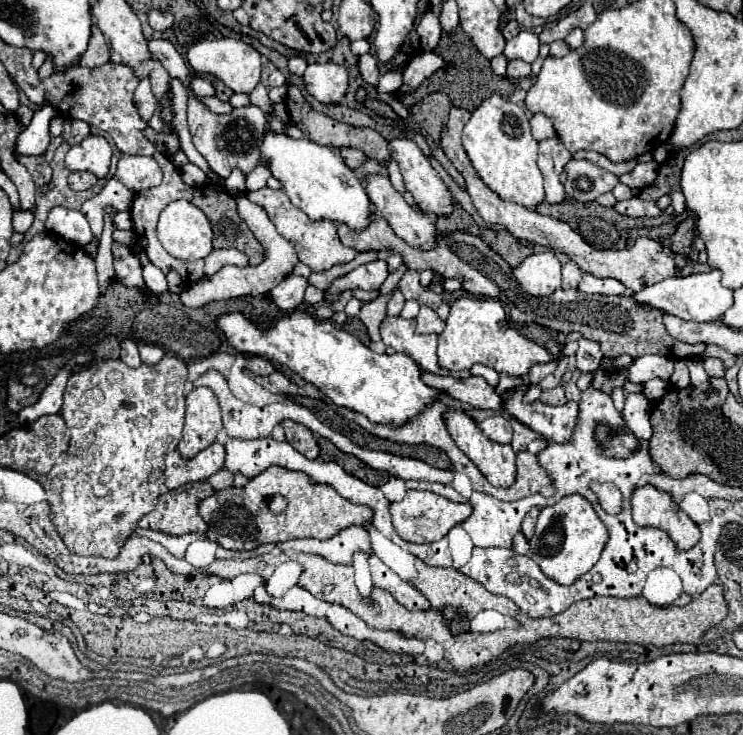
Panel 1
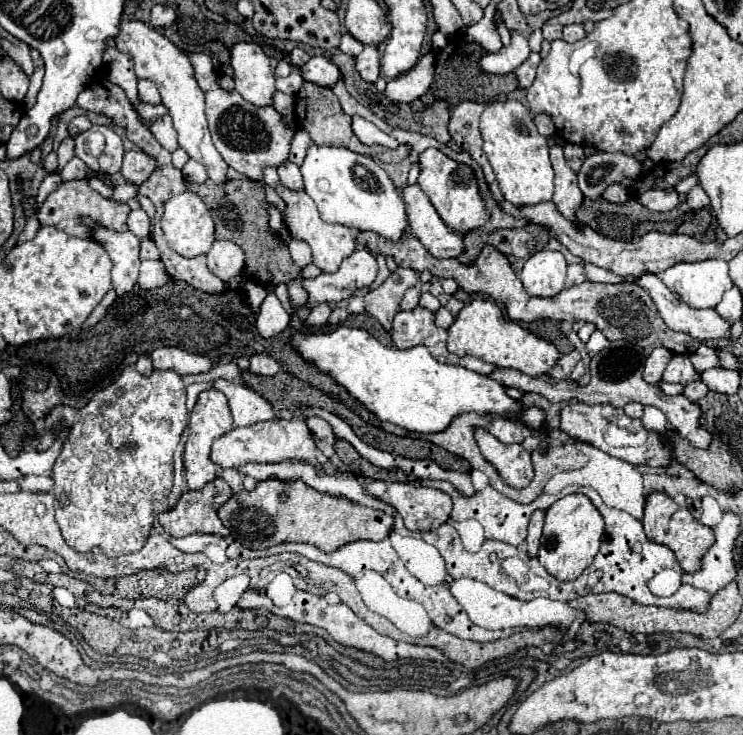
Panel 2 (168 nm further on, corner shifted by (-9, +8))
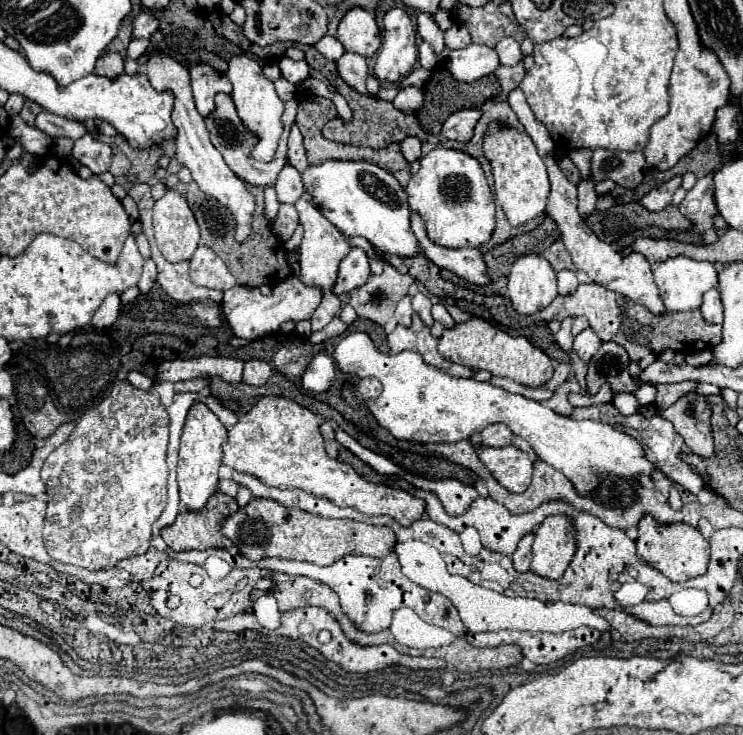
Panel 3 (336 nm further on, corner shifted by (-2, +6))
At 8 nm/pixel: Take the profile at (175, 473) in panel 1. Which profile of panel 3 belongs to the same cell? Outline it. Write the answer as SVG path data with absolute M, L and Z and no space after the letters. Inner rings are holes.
M261 397L249 413L245 413L231 429L229 439L223 445L223 463L233 467L239 473L247 473L263 481L265 485L277 487L277 489L303 489L315 497L325 497L333 501L339 507L355 507L365 515L389 515L401 525L411 525L415 519L421 517L425 511L423 501L413 497L407 491L391 489L385 485L375 485L365 481L357 475L357 471L347 463L335 461L325 453L325 443L319 433L321 419L317 413L313 413L307 407L301 407L299 403L287 399L287 397Z

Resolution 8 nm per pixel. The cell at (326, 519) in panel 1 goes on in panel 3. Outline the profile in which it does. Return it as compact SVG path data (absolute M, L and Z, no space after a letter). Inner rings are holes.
M251 499L251 503L239 509L227 523L223 523L223 535L229 537L241 555L251 561L263 557L309 561L315 565L333 565L343 555L369 555L385 557L393 551L397 539L391 527L377 527L349 519L323 519L307 511L295 511L269 499Z

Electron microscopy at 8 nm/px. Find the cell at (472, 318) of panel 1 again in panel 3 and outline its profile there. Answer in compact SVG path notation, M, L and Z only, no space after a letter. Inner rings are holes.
M471 319L445 331L439 339L439 353L447 361L471 369L485 369L491 375L509 377L525 387L541 387L553 377L553 361L543 351L533 347L525 337L511 337L483 319Z

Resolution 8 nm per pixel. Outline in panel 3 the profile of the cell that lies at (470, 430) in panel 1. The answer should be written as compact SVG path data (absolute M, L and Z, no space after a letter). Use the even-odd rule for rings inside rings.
M513 445L507 447L481 447L479 459L491 471L491 475L509 491L523 493L531 483L533 461L529 453L519 451Z

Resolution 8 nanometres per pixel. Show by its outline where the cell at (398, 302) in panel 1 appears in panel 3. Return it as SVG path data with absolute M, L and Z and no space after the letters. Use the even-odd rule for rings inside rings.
M403 297L399 303L397 303L397 309L395 309L395 319L399 325L403 327L409 327L411 325L411 299L409 297Z

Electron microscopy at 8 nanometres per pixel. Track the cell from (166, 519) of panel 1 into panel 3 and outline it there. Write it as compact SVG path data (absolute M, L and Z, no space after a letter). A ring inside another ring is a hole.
M215 493L215 495L209 499L209 503L207 503L207 507L203 509L203 513L189 513L189 511L179 513L177 519L175 519L175 523L169 525L169 527L165 527L165 529L161 531L161 537L163 537L163 541L165 541L173 551L191 551L191 549L201 551L201 549L231 547L233 543L231 543L225 535L221 535L221 525L223 525L223 521L225 521L229 515L233 515L233 513L237 513L237 511L239 511L239 505L237 505L237 501L235 501L233 497L223 495L223 493Z

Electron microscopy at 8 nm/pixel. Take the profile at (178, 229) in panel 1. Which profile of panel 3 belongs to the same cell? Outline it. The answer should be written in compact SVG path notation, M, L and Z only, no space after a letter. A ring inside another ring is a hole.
M173 189L155 201L153 207L155 243L171 263L189 261L199 245L199 225L191 215L187 201Z

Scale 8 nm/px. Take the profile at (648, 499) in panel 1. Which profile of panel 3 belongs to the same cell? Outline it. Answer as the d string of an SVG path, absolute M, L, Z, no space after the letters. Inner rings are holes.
M645 515L639 521L637 557L651 565L653 569L661 571L671 581L687 581L691 577L705 575L709 565L709 543L695 527L689 527L685 523L659 525L651 519L651 515Z

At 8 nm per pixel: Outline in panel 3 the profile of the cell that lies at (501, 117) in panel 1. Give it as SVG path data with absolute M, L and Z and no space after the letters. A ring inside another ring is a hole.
M491 123L483 141L483 153L491 161L495 177L495 201L505 211L507 221L513 227L519 227L543 215L549 197L549 179L543 157L537 153L531 137L515 129L499 129L497 123Z

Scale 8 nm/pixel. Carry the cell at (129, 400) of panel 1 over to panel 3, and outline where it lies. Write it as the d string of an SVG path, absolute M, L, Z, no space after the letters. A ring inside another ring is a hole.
M127 381L115 383L109 397L77 421L71 439L55 449L41 469L41 479L49 497L43 527L47 553L59 563L89 571L113 569L121 559L143 555L151 543L151 525L167 503L167 441L167 411L157 391L139 391Z

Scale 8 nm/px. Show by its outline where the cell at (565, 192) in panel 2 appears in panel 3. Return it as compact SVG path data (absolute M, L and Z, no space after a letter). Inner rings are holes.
M551 155L545 157L545 165L547 165L549 181L551 181L551 195L549 195L549 201L547 201L545 215L549 215L557 223L557 227L561 231L561 241L565 243L575 267L579 271L585 271L595 283L599 283L599 285L603 285L603 287L607 287L611 291L617 291L617 293L629 297L635 303L641 303L651 313L655 313L655 315L665 313L665 307L663 307L663 301L659 299L659 289L653 283L651 265L647 263L647 259L641 253L625 255L621 251L615 251L611 245L603 243L583 223L583 219L577 213L577 187L563 175L563 171L559 169L557 161Z

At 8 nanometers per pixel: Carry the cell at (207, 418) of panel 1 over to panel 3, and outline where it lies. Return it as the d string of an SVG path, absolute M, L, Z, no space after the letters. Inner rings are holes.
M195 403L191 409L191 415L187 417L183 435L181 435L181 447L179 447L179 463L177 463L177 481L181 491L181 505L187 511L201 511L205 503L215 495L217 483L219 483L219 465L223 463L223 451L221 445L227 441L227 429L223 423L203 405Z

